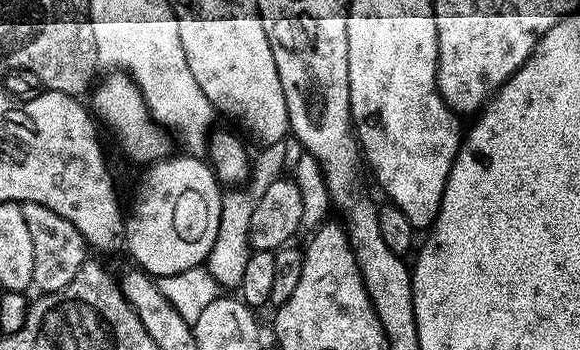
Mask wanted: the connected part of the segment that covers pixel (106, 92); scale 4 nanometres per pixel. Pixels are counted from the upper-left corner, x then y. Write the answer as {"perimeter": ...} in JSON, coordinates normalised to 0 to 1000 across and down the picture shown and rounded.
{"perimeter":[[[188,206],[179,217],[181,226],[176,229],[174,223],[159,249],[160,303],[157,300],[157,314],[166,334],[167,326],[174,334],[176,354],[202,391],[210,434],[226,460],[250,463],[248,469],[262,469],[278,460],[279,451],[293,449],[293,386],[264,340],[247,286],[243,257],[231,240],[229,226],[214,206]]]}

